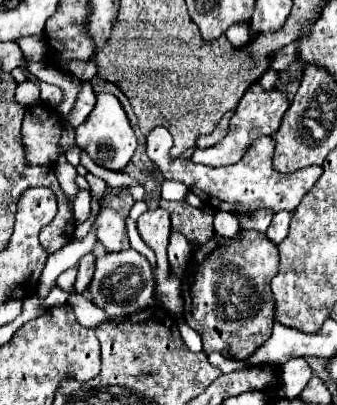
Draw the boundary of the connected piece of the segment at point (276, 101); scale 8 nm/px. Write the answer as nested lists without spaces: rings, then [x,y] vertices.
[[[258,81],[252,83],[248,87],[248,93],[244,93],[244,97],[240,99],[240,105],[238,105],[234,117],[230,119],[228,135],[220,143],[216,143],[216,145],[212,145],[208,149],[194,149],[192,161],[208,165],[208,167],[224,167],[224,165],[238,163],[242,159],[242,155],[246,153],[248,145],[254,139],[258,139],[262,135],[274,135],[278,131],[282,115],[286,113],[288,105],[290,103],[288,103],[288,97],[286,97],[284,91],[280,91],[280,89],[268,89],[266,91],[266,89],[260,89]]]

